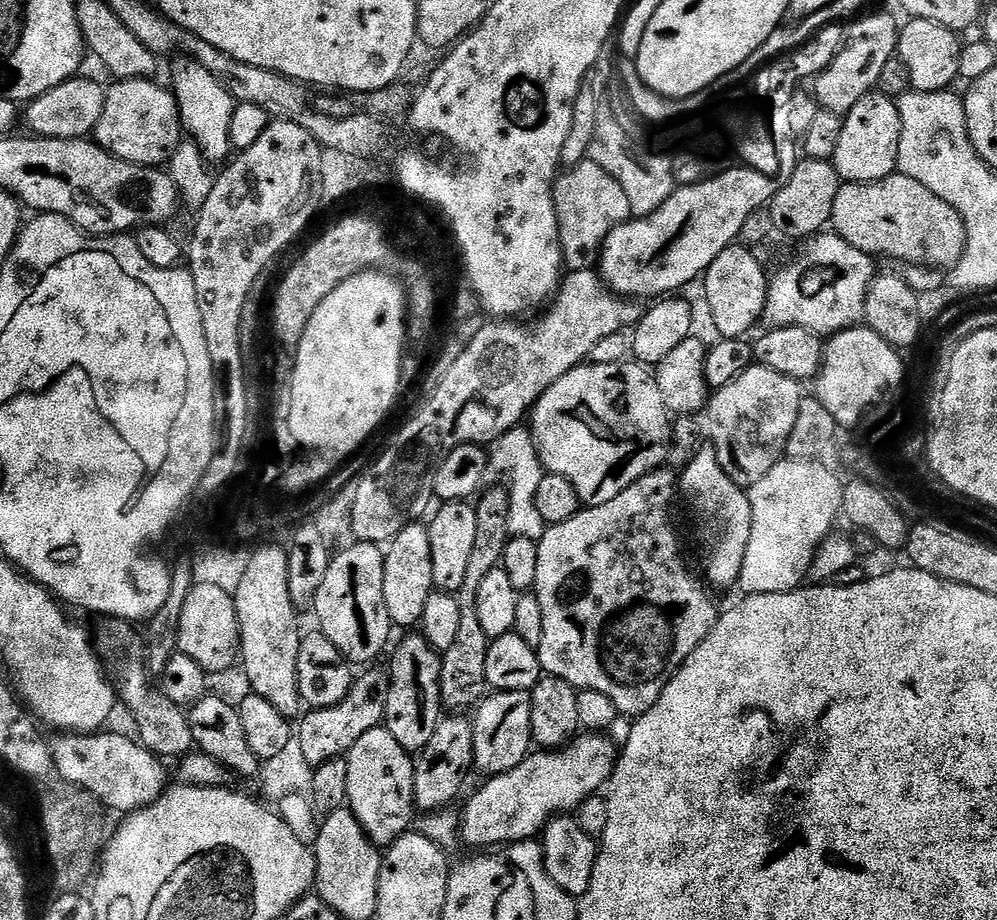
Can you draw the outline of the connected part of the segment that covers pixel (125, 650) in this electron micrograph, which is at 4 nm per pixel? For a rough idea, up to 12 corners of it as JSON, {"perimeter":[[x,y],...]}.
{"perimeter":[[104,618],[94,636],[124,659],[118,696],[154,755],[183,758],[196,739],[189,713],[152,685],[140,636]]}

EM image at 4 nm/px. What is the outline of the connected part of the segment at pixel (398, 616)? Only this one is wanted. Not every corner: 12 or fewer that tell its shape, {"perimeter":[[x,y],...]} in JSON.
{"perimeter":[[417,522],[384,553],[397,629],[423,621],[433,590],[430,534]]}

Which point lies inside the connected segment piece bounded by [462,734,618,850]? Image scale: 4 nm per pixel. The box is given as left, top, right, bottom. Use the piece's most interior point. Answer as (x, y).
(514, 807)

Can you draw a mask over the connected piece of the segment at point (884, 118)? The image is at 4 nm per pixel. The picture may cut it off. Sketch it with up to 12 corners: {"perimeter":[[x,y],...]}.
{"perimeter":[[869,92],[844,116],[836,172],[869,184],[897,171],[897,101]]}

